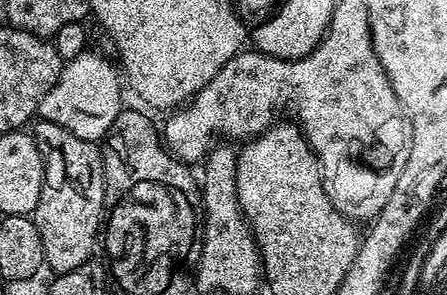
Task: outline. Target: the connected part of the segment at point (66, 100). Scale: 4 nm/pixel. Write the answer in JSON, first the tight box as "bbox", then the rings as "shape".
{"bbox":[38,50,123,141],"shape":[[[93,50],[83,51],[66,61],[59,73],[59,83],[41,100],[38,117],[61,128],[69,128],[73,136],[87,141],[100,141],[106,137],[113,120],[123,108],[121,84],[123,82],[117,66],[115,68],[105,57],[93,53]]]}

